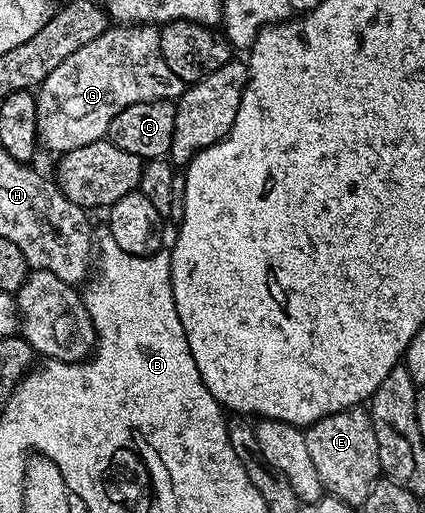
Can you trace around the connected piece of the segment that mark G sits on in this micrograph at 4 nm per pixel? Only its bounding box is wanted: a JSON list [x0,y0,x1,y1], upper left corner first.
[36,24,187,156]

